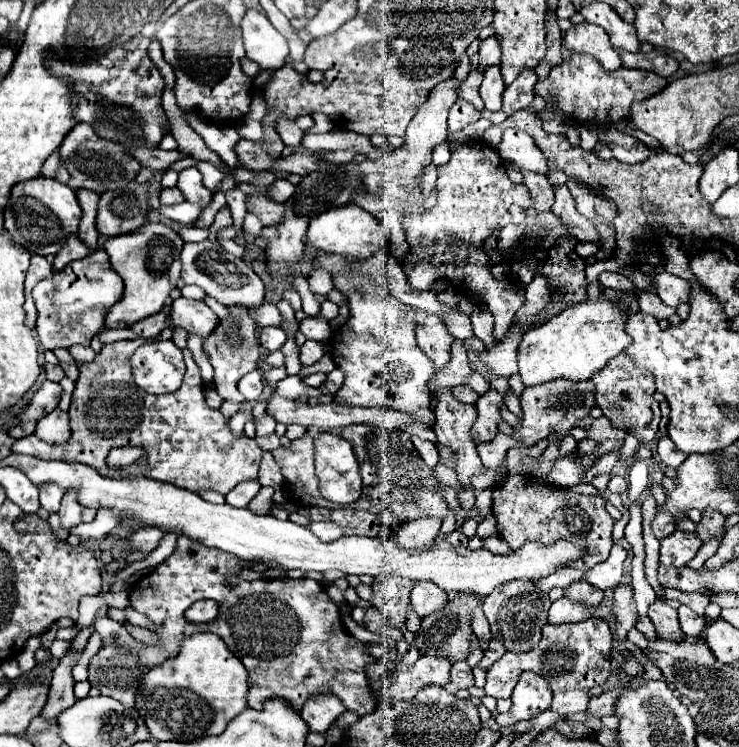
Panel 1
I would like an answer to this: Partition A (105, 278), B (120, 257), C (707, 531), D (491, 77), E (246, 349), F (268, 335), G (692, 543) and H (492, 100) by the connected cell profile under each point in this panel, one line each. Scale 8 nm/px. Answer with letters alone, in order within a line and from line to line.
A
B
C
D H
E
F
G

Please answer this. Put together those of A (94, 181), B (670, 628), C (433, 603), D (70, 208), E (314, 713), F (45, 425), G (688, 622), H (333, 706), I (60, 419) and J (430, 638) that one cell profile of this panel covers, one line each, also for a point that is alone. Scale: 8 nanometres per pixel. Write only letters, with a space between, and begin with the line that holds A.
A
B
C
D
E H
F I
G
J

